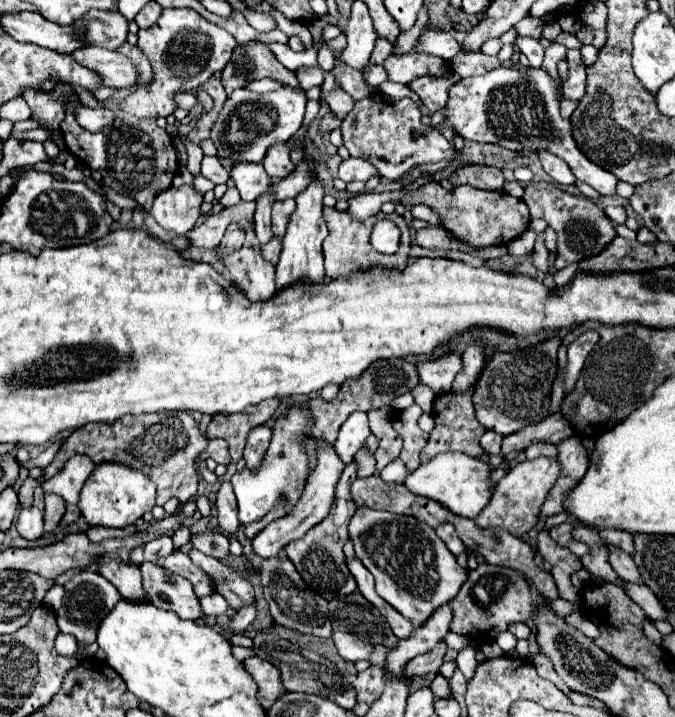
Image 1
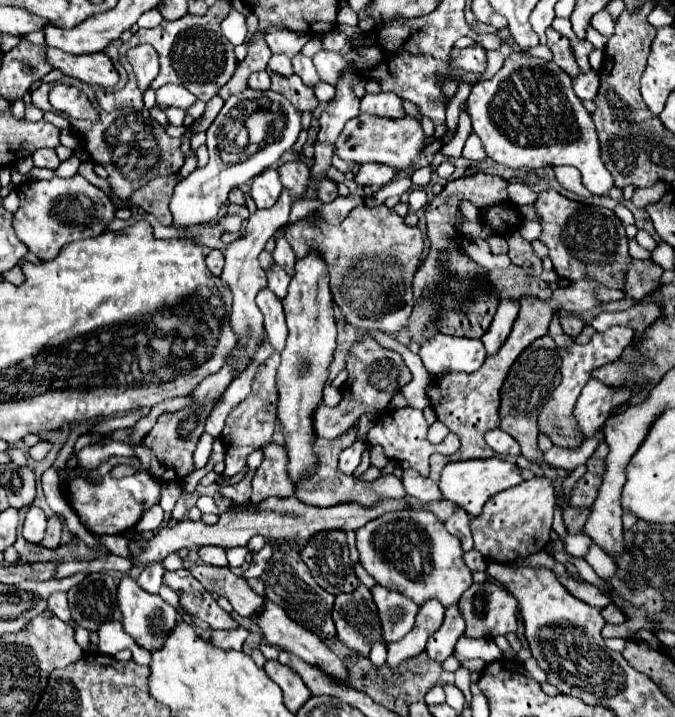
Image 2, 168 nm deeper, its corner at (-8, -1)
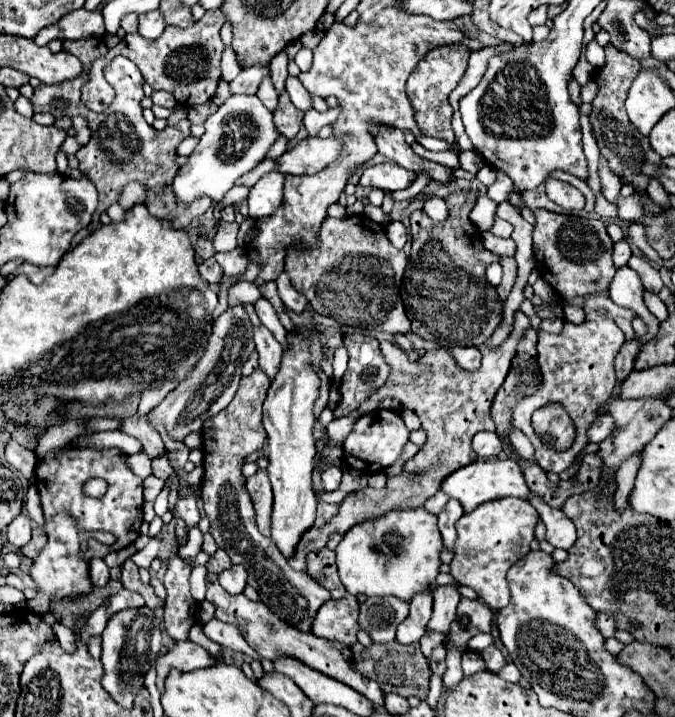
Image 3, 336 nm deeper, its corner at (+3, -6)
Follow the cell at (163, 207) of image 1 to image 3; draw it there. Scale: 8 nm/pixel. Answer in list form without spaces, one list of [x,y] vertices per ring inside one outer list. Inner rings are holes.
[[[232,95],[212,117],[208,117],[206,133],[202,135],[198,147],[188,157],[188,163],[182,165],[174,177],[174,193],[180,201],[192,203],[198,197],[212,197],[212,201],[220,201],[224,193],[234,185],[234,181],[242,175],[252,171],[258,161],[266,155],[266,151],[274,145],[274,141],[280,137],[276,131],[276,125],[272,121],[272,113],[260,103],[256,95]],[[244,117],[244,119],[242,119]],[[250,121],[252,135],[250,147],[244,153],[234,153],[234,143],[240,139],[242,123]]]

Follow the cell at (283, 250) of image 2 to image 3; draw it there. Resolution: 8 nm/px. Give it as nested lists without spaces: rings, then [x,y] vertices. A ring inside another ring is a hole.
[[[282,273],[276,283],[278,283],[280,299],[282,299],[282,303],[284,303],[288,309],[292,309],[294,313],[302,313],[302,311],[308,307],[308,301],[304,299],[302,293],[298,293],[298,291],[292,287],[292,283],[290,283],[290,279],[288,279],[286,273]]]

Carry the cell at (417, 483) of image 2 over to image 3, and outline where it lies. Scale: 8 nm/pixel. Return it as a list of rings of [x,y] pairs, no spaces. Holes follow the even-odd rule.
[[[438,491],[436,495],[432,495],[432,497],[424,503],[424,509],[436,515],[436,513],[440,513],[440,511],[444,509],[444,505],[448,503],[448,499],[450,499],[450,497],[448,497],[448,495],[444,495],[444,491]]]

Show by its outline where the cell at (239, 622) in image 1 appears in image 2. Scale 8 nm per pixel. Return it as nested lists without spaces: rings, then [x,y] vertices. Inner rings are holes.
[[[237,626],[237,630],[221,630],[221,632],[213,632],[211,642],[219,648],[233,648],[233,650],[241,650],[245,638],[249,636],[249,630],[243,626]]]

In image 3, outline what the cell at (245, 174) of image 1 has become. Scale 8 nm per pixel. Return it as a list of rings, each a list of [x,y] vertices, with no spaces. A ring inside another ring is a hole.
[[[266,173],[260,177],[260,181],[250,189],[248,195],[248,207],[250,207],[250,217],[260,219],[268,217],[280,207],[284,197],[284,175],[280,173]]]

